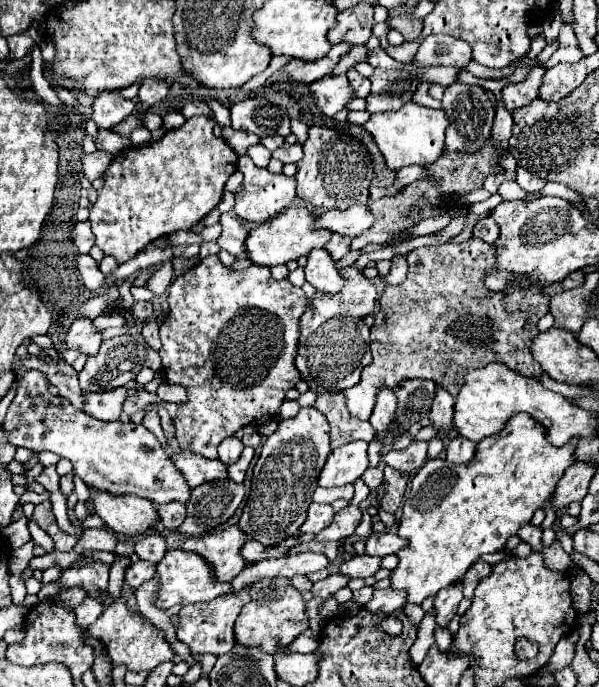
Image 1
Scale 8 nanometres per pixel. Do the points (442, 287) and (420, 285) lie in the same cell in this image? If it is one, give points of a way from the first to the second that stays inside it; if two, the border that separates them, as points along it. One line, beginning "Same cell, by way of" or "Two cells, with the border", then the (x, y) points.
Same cell, by way of (431, 288)

